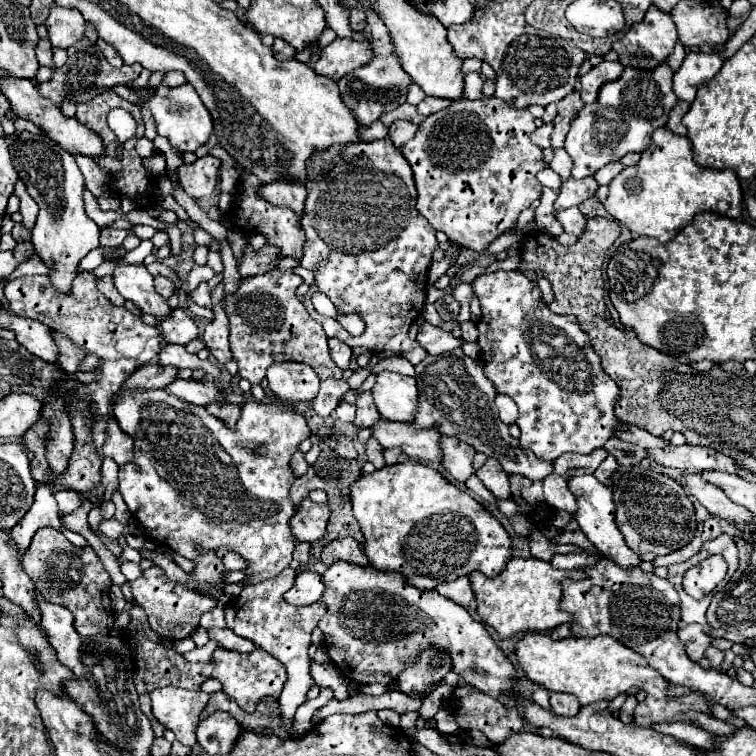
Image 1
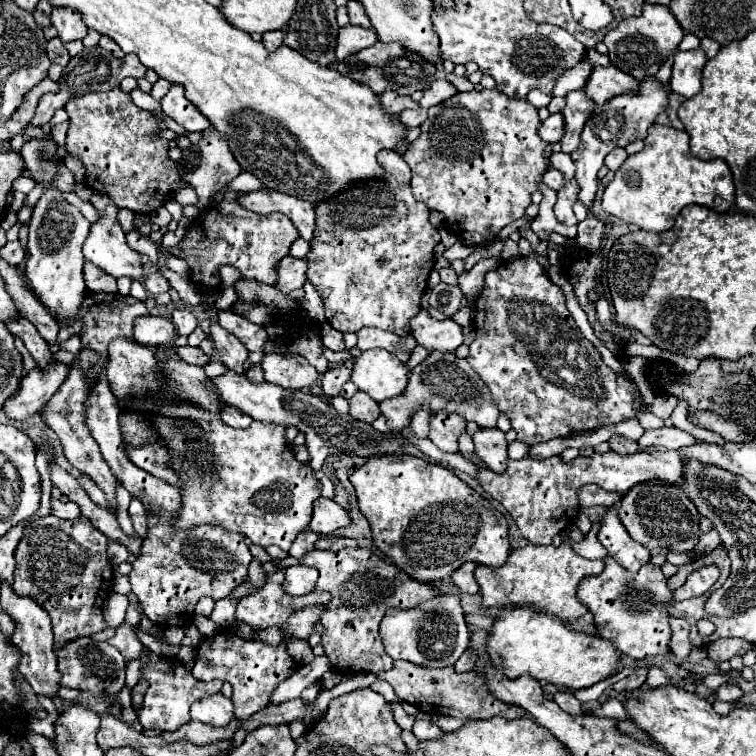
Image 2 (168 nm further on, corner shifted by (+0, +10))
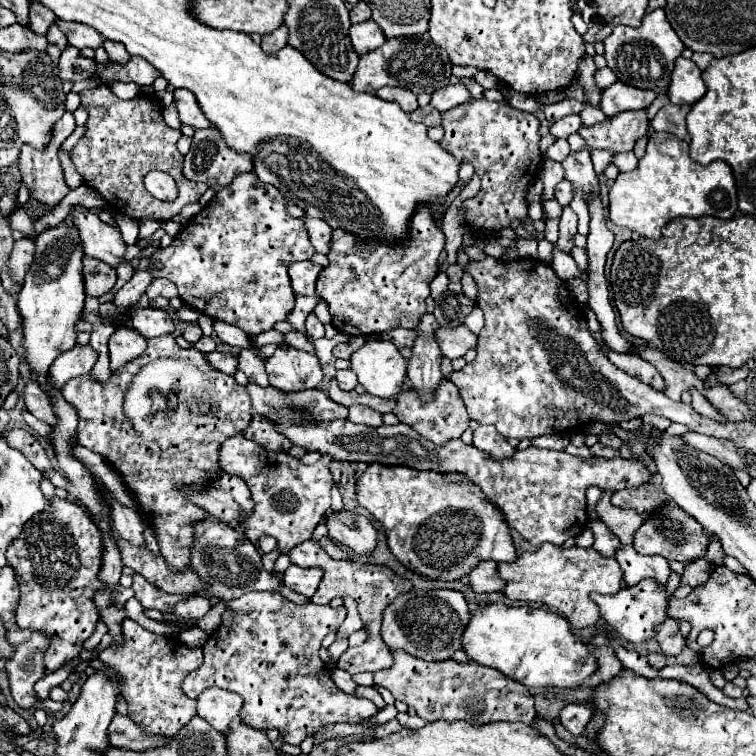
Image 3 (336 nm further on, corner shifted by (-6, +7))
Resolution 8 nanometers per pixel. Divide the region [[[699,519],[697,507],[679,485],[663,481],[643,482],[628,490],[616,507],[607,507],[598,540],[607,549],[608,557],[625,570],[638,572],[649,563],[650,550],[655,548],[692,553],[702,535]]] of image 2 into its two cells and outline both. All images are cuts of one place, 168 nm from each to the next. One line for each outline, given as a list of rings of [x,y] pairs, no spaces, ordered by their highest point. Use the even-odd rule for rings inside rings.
[[[650,481],[635,485],[622,496],[616,509],[621,525],[625,526],[633,541],[650,550],[667,548],[670,552],[692,553],[702,535],[697,507],[677,484]]]
[[[607,507],[598,540],[607,549],[608,557],[629,572],[638,572],[652,558],[650,549],[633,541],[621,525],[616,507]]]

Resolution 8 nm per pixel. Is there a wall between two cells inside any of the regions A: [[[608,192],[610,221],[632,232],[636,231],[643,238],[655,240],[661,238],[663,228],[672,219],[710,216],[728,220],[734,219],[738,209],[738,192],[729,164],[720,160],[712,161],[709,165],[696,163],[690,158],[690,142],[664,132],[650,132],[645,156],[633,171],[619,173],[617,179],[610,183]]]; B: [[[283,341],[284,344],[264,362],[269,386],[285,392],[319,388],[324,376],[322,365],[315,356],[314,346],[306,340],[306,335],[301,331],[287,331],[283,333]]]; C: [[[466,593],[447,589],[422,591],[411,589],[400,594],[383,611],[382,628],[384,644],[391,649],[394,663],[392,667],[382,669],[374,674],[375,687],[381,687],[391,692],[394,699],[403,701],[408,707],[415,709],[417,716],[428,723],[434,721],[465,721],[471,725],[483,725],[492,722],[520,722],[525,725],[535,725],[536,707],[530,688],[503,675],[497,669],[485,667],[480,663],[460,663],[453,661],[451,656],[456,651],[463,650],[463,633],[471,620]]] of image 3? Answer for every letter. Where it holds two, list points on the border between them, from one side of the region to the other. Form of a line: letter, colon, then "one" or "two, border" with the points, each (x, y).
A: one
B: two, border (284, 344), (295, 346), (314, 355)
C: two, border (391, 650), (402, 649), (419, 659), (427, 661), (450, 659)

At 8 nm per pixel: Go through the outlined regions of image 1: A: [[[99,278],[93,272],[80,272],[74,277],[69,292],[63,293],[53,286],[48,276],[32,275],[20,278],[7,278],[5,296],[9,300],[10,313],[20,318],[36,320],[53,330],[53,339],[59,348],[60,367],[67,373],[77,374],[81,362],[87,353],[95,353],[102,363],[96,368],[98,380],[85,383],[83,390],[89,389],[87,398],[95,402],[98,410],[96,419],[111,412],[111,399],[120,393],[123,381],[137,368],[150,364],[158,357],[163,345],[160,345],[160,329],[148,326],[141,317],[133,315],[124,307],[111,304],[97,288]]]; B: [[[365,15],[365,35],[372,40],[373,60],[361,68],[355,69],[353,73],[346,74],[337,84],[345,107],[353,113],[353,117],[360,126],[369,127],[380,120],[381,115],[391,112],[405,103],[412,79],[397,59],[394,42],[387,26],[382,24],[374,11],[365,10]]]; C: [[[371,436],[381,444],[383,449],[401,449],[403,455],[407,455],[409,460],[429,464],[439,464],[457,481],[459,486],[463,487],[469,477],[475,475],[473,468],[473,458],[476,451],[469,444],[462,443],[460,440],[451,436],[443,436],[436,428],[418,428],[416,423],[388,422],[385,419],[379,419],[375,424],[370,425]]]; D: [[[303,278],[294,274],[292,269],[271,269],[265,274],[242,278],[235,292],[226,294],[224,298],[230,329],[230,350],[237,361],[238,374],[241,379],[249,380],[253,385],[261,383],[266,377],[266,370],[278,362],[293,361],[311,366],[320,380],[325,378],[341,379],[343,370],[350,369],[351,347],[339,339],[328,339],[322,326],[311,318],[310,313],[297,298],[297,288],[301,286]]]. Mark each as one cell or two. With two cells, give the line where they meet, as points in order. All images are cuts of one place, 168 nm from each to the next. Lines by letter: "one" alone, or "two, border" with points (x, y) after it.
A: two, border (54, 332), (66, 335), (86, 353)
B: one
C: two, border (443, 436), (440, 441), (443, 465)
D: two, border (328, 339), (327, 344), (330, 357), (342, 370)

